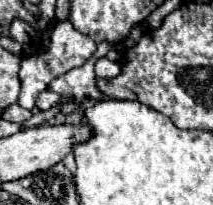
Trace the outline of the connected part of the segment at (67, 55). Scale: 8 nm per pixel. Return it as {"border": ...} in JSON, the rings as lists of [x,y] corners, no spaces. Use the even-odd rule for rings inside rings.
{"border":[[[69,20],[57,22],[57,24],[53,26],[53,32],[51,32],[51,34],[53,34],[53,38],[51,38],[51,44],[49,44],[47,48],[41,46],[41,44],[37,44],[37,46],[33,48],[33,52],[31,52],[31,54],[25,54],[23,60],[21,60],[21,70],[19,70],[19,78],[21,78],[19,106],[27,108],[27,110],[33,110],[33,108],[35,108],[37,96],[47,88],[47,84],[49,84],[53,78],[65,74],[65,72],[71,70],[71,68],[77,68],[77,66],[85,64],[85,60],[91,58],[93,52],[97,50],[95,40],[91,40],[89,36],[77,32]]]}

